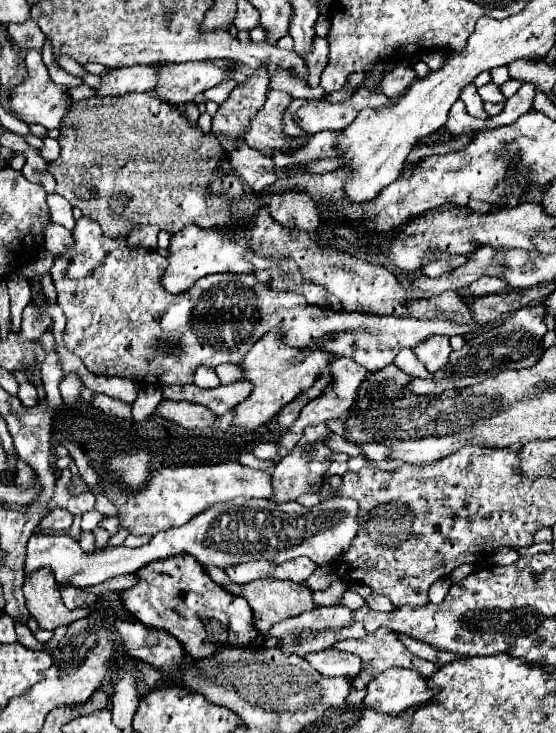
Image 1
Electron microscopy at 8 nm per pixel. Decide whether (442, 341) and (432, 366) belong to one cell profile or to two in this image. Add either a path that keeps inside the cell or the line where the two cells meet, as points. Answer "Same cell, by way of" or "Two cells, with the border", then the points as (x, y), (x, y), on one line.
Same cell, by way of (441, 354)

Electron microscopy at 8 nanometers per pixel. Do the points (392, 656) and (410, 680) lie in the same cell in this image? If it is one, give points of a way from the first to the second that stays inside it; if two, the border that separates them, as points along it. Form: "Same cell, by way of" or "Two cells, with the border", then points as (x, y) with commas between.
Two cells, with the border (366, 688), (373, 678), (382, 674), (385, 670), (393, 669), (394, 667), (416, 670), (420, 675), (424, 675), (428, 679)

